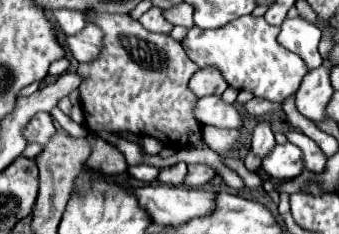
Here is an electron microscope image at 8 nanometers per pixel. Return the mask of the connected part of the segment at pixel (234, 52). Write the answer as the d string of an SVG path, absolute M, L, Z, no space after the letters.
M239 17L231 21L227 27L219 29L189 29L185 41L181 43L187 57L199 67L217 67L225 81L235 89L247 89L255 97L263 97L267 101L283 101L287 95L295 93L307 75L305 61L287 51L277 41L279 27L267 25L263 17Z

